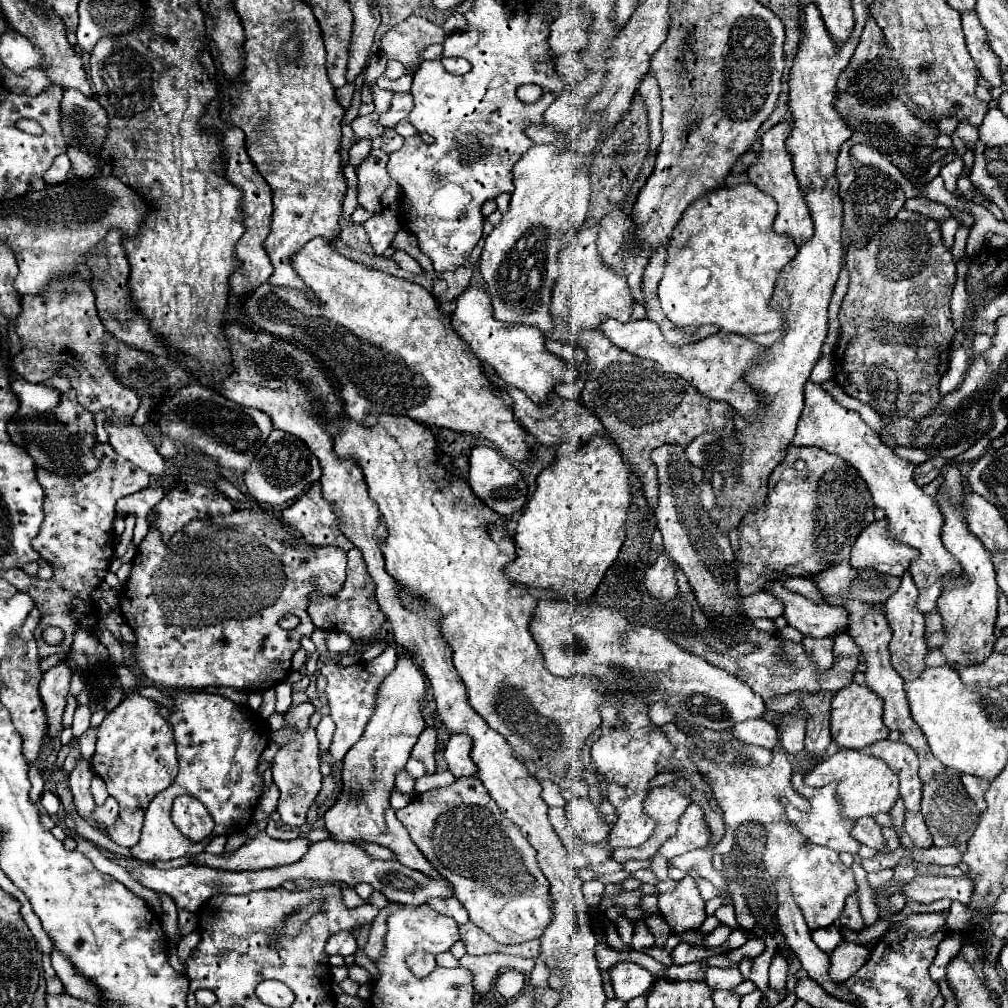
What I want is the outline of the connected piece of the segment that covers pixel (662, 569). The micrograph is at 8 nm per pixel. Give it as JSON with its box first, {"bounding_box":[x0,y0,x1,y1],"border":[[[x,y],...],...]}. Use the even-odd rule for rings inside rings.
{"bounding_box":[643,557,679,603],"border":[[[659,557],[655,561],[655,565],[651,565],[645,571],[643,583],[645,583],[649,595],[661,603],[671,601],[679,593],[677,581],[675,581],[675,569],[673,569],[671,561],[667,561],[665,557]]]}

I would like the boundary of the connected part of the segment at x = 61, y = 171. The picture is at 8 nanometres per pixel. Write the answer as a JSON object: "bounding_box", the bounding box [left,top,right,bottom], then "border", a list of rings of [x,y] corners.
{"bounding_box":[43,153,71,185],"border":[[[63,153],[63,155],[59,155],[59,157],[53,161],[53,165],[45,171],[45,177],[43,177],[43,179],[45,179],[47,185],[61,185],[61,183],[67,181],[69,169],[71,169],[69,157]]]}

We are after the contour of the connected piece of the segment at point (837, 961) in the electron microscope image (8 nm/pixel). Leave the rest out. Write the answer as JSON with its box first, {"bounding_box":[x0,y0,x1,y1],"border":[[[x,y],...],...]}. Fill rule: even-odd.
{"bounding_box":[829,943,871,983],"border":[[[843,943],[831,953],[831,969],[829,975],[837,981],[843,983],[863,967],[863,963],[869,959],[871,949],[865,945],[855,945],[855,943]]]}

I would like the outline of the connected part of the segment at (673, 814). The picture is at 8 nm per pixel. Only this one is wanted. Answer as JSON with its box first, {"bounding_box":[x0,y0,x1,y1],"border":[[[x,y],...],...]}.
{"bounding_box":[611,785,691,863],"border":[[[663,785],[663,787],[651,789],[643,803],[643,811],[657,823],[653,835],[641,847],[617,849],[613,851],[611,857],[617,863],[623,863],[627,859],[651,859],[657,853],[657,849],[675,833],[677,821],[685,813],[689,803],[691,801],[685,799],[685,795],[681,795],[673,787]]]}

